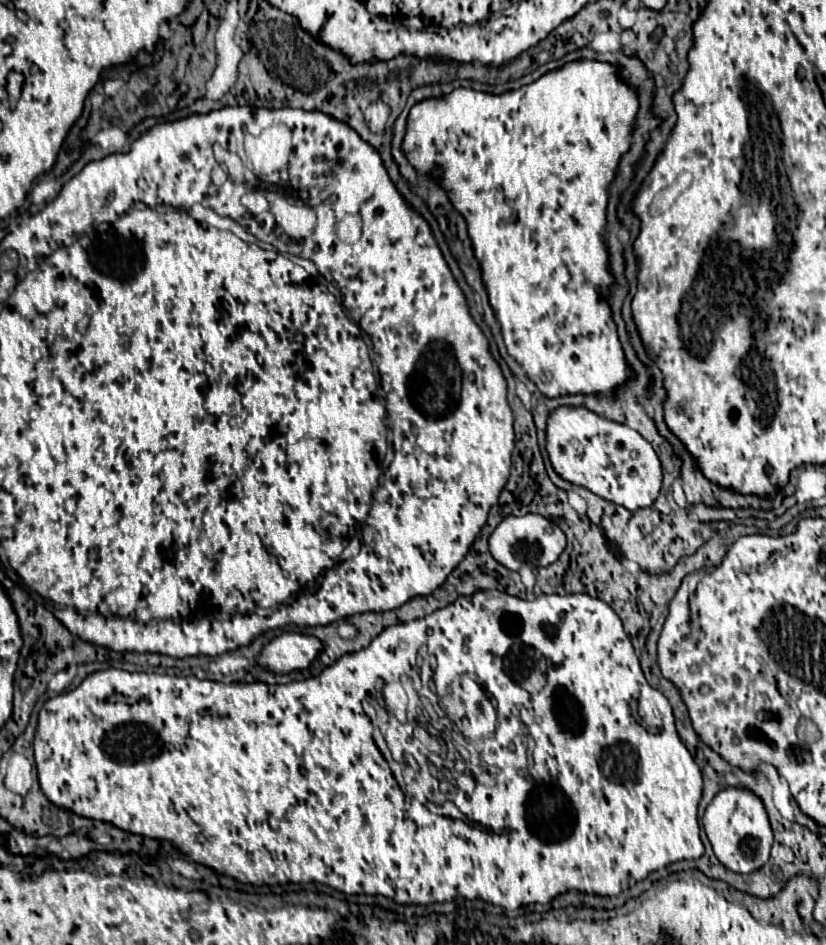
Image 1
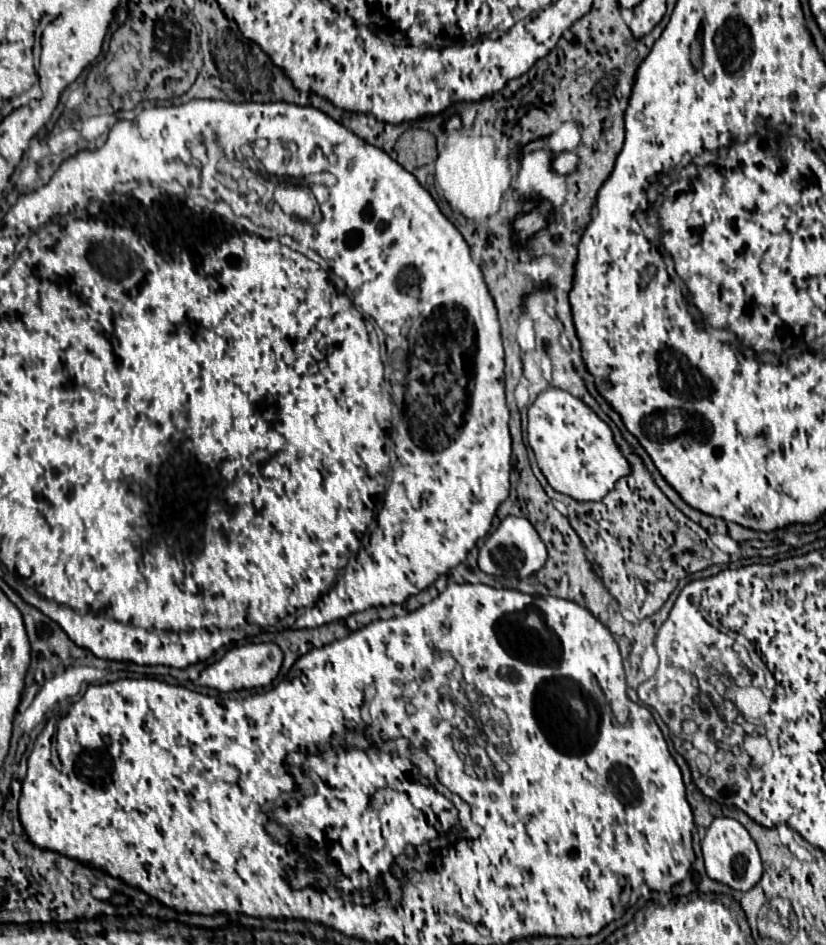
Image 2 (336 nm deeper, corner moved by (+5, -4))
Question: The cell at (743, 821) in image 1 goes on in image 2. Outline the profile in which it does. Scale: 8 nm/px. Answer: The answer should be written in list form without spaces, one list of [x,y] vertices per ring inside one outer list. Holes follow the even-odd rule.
[[[716,818],[712,822],[702,840],[702,854],[708,876],[716,882],[728,884],[734,890],[750,890],[752,886],[758,884],[762,876],[762,862],[758,848],[750,838],[750,834],[746,832],[746,828],[734,818]]]

